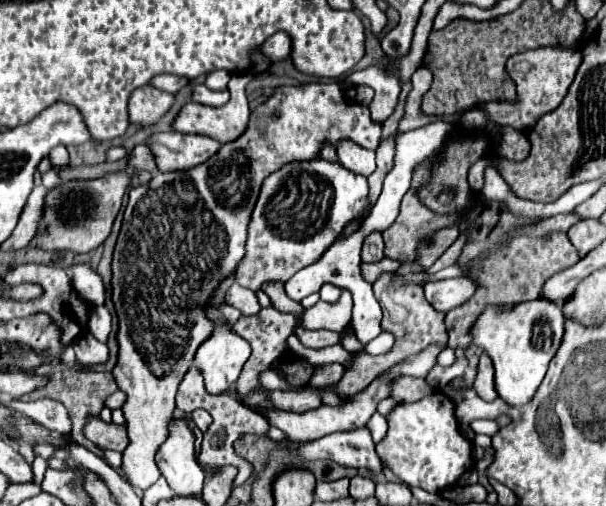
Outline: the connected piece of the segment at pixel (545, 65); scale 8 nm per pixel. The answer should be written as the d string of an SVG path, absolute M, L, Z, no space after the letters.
M542 47L534 51L524 51L508 59L506 71L516 83L518 89L518 103L510 105L506 103L506 125L514 127L516 131L530 131L536 121L546 115L548 111L556 109L560 101L564 99L570 83L574 81L574 73L582 61L580 49L560 49L560 47Z

